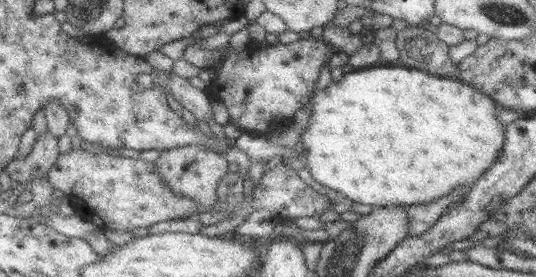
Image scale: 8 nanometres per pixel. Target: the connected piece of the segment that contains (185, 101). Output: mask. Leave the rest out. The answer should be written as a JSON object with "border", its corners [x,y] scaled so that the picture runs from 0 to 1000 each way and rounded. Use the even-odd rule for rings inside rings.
{"border":[[[284,245],[274,267],[259,271],[254,292],[269,318],[304,314],[313,336],[317,365],[328,386],[343,386],[362,415],[368,440],[384,448],[396,426],[392,401],[394,354],[379,325],[358,314],[347,282],[330,267]]]}

